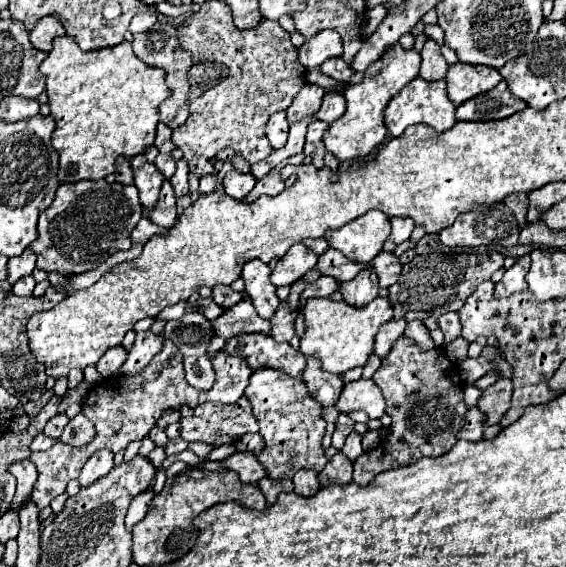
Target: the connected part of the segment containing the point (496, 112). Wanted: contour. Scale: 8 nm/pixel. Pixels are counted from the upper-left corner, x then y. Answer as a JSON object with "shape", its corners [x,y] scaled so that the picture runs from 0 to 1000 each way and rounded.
{"shape":[[[885,143],[875,157],[843,168],[839,175],[822,178],[807,189],[807,213],[867,213],[889,210],[913,196],[924,196],[931,182],[924,175],[910,175],[903,168],[892,143]]]}

